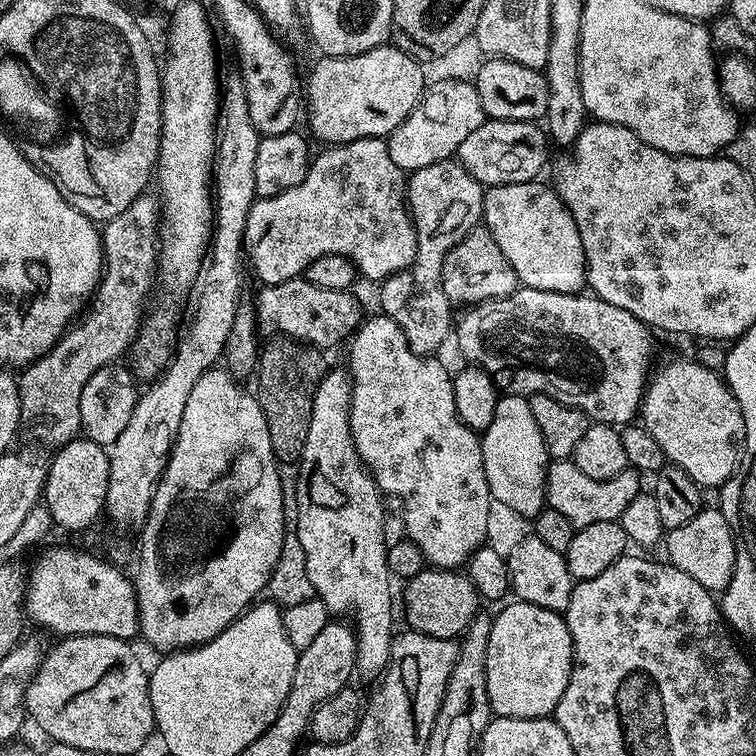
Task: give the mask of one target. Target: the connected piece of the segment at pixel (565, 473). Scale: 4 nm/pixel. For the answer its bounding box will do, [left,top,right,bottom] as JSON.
[544,458,641,530]

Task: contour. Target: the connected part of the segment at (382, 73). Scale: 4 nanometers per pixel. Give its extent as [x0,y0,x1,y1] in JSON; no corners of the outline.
[306,43,426,146]

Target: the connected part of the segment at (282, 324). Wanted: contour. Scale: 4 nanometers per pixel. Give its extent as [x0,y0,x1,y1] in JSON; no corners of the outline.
[254,278,362,350]

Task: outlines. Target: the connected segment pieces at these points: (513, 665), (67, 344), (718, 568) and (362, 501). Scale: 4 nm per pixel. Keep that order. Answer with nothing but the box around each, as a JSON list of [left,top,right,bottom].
[[486,603,572,718],[18,194,160,446],[667,507,736,594],[294,368,394,677]]

